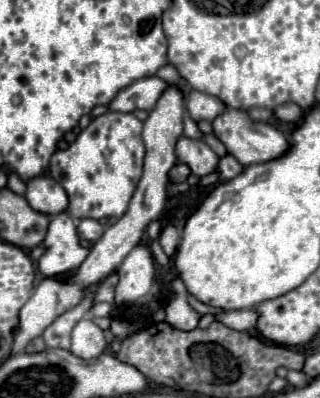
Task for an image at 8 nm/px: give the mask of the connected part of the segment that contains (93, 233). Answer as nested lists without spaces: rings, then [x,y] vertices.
[[[80,220],[78,224],[78,236],[82,240],[88,240],[88,242],[96,242],[100,236],[104,234],[104,226],[98,222],[98,220]]]

